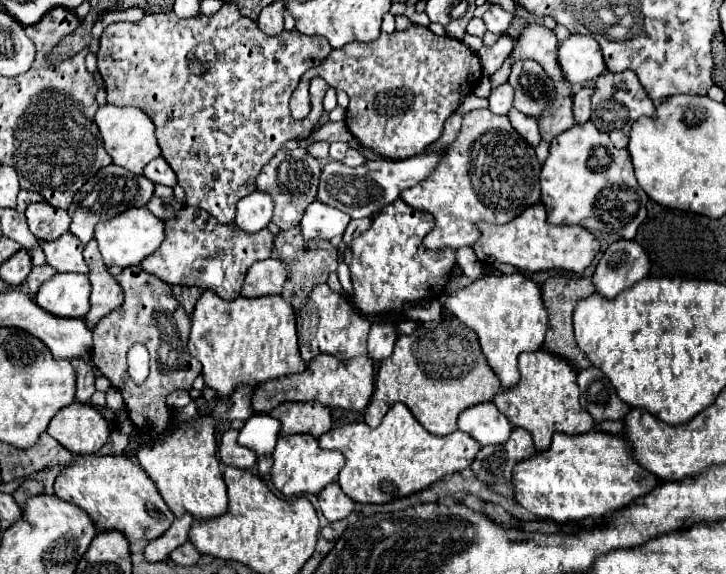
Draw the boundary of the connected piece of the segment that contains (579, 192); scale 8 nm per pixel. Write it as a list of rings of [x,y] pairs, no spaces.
[[[592,122],[574,124],[572,128],[558,134],[550,142],[550,154],[542,164],[540,184],[542,184],[542,204],[546,206],[550,224],[576,224],[586,230],[618,234],[626,240],[632,240],[636,236],[638,226],[646,218],[648,196],[634,178],[628,150],[618,150],[612,144],[610,136],[606,132],[600,132]]]

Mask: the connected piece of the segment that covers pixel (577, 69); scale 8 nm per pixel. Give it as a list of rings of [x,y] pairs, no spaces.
[[[572,34],[560,42],[558,62],[570,84],[588,84],[606,72],[602,50],[592,36]]]

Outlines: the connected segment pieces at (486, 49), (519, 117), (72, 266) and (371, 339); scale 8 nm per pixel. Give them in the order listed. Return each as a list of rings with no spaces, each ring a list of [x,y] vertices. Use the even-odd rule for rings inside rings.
[[[502,36],[492,46],[483,45],[477,51],[477,55],[482,64],[483,74],[494,74],[502,66],[502,62],[504,62],[504,58],[506,58],[506,54],[510,50],[512,50],[512,38],[510,36]]]
[[[512,108],[508,112],[508,118],[512,122],[512,126],[518,130],[518,134],[532,146],[536,146],[540,142],[540,132],[538,132],[538,124],[532,116],[526,116],[522,112],[518,112],[516,108]]]
[[[66,232],[54,242],[42,242],[42,250],[46,254],[46,262],[56,270],[56,272],[80,272],[88,274],[88,264],[84,262],[82,250],[84,246],[80,240]]]
[[[374,324],[368,336],[368,354],[372,360],[388,358],[394,350],[394,342],[398,338],[394,324]]]

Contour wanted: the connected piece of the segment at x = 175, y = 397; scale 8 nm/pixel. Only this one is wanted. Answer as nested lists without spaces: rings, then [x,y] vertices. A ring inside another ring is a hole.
[[[176,390],[166,398],[166,402],[170,404],[170,408],[182,408],[182,406],[186,406],[190,402],[190,396],[188,396],[186,390]]]

